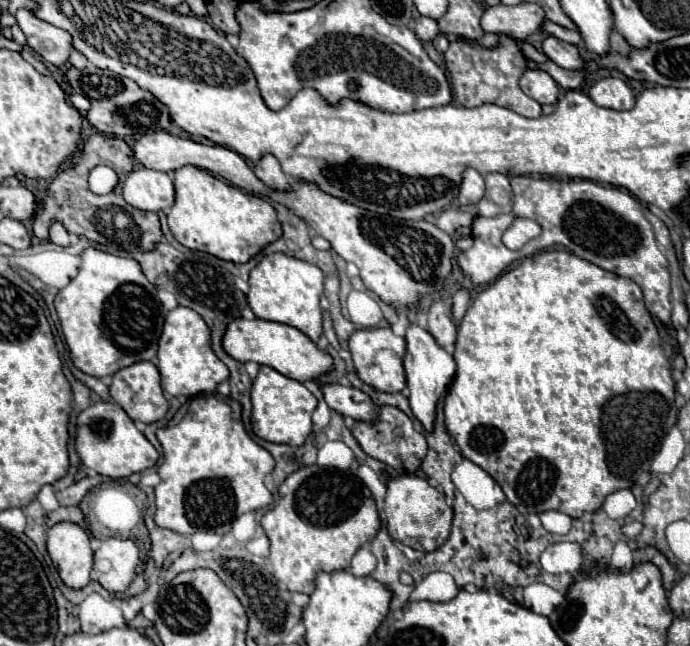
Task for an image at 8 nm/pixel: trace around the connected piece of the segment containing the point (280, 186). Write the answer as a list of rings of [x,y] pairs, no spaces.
[[[264,154],[256,164],[254,164],[254,174],[270,188],[276,190],[288,190],[292,186],[290,178],[282,172],[280,162],[272,154]]]

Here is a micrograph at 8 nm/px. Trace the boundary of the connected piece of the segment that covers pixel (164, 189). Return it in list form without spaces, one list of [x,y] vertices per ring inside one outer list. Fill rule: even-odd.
[[[136,168],[124,182],[124,200],[138,210],[160,212],[174,204],[174,180],[166,172]]]

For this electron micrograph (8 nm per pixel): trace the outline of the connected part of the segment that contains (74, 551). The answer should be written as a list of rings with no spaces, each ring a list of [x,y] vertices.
[[[58,522],[48,530],[48,554],[62,582],[80,590],[90,582],[92,550],[86,532],[72,522]]]

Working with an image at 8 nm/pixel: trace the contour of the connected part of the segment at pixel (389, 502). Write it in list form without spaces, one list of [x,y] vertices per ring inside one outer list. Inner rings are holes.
[[[404,474],[398,478],[388,480],[386,484],[386,498],[384,498],[384,514],[386,514],[386,528],[392,540],[402,542],[420,552],[432,552],[444,544],[450,536],[452,506],[446,504],[444,494],[432,488],[426,478],[416,474]]]

